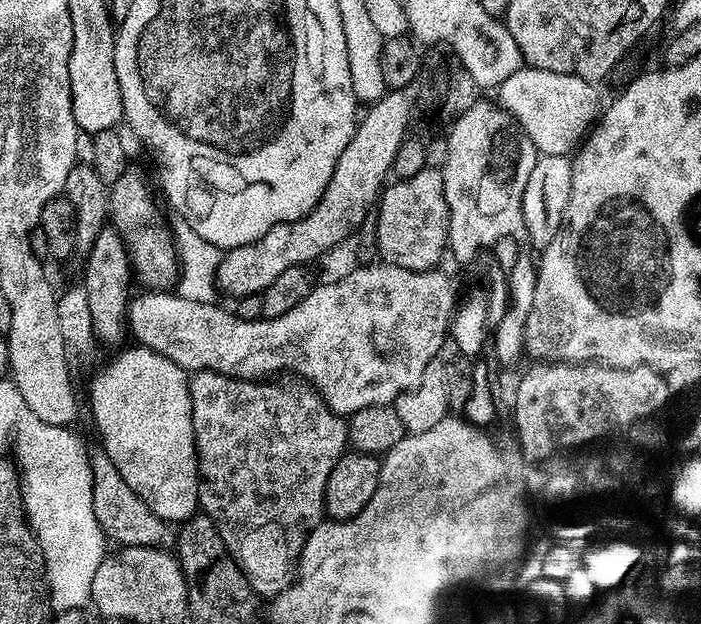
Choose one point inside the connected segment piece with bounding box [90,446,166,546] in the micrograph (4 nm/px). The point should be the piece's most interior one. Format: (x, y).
(120, 512)

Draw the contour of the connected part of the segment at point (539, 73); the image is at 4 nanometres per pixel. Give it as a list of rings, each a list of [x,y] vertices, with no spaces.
[[[522,66],[510,78],[506,78],[506,82],[497,85],[496,100],[499,107],[513,118],[513,123],[535,147],[537,153],[546,156],[565,156],[583,141],[598,118],[600,105],[598,106],[593,88],[595,87],[589,81],[579,79],[575,75],[555,74],[554,71]]]

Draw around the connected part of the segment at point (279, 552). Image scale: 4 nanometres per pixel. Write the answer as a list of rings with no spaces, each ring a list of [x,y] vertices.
[[[203,370],[191,377],[188,389],[192,399],[192,425],[196,435],[196,461],[200,467],[199,507],[215,521],[217,528],[224,536],[224,541],[228,544],[228,551],[236,557],[240,569],[248,577],[254,591],[261,597],[271,597],[287,587],[293,579],[296,561],[300,559],[300,551],[306,542],[308,533],[325,519],[326,482],[330,478],[330,470],[334,470],[334,466],[349,447],[348,425],[345,417],[339,416],[334,410],[330,410],[330,406],[326,406],[326,402],[320,397],[319,392],[307,380],[295,374],[288,374],[283,378],[243,380],[237,376],[227,376],[222,372]]]

